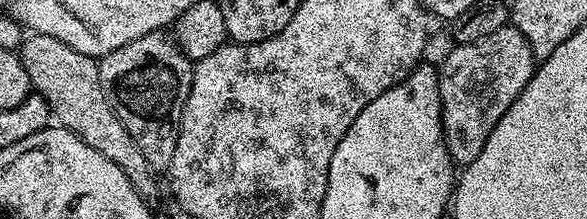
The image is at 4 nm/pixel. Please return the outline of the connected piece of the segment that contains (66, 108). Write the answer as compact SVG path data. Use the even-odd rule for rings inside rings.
M45 34L29 35L21 43L18 53L32 81L33 91L44 97L51 117L65 130L74 132L90 144L90 148L100 150L106 160L114 160L114 164L126 172L130 184L134 184L139 194L146 200L152 200L156 194L157 171L152 169L150 160L142 156L142 148L138 148L134 136L126 132L122 120L118 120L114 108L108 103L97 59L74 52L68 44Z

